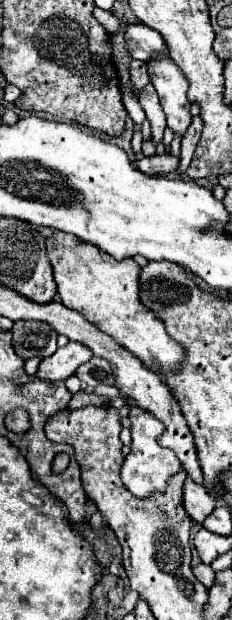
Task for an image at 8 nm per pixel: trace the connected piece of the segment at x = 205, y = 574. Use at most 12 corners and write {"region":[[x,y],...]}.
{"region":[[198,564],[194,576],[210,588],[214,570],[208,564]]}

